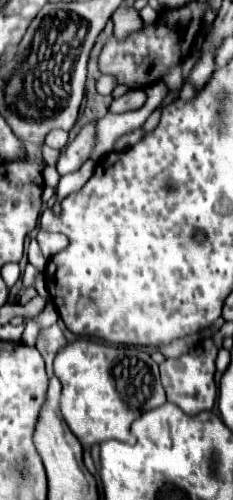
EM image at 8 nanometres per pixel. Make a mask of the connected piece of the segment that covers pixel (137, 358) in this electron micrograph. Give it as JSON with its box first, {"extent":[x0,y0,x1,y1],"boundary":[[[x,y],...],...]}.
{"extent":[54,338,166,448],"boundary":[[[78,338],[60,348],[54,358],[54,374],[62,382],[62,416],[86,448],[104,440],[134,442],[130,424],[146,410],[166,402],[158,364],[142,346],[112,346],[90,338]]]}

